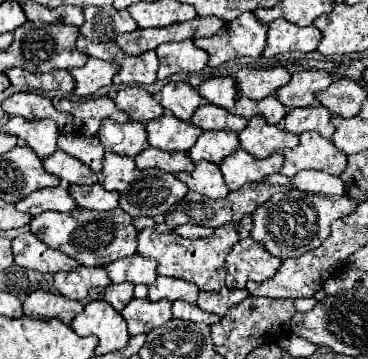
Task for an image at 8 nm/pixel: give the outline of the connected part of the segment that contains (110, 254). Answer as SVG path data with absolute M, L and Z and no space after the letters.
M74 208L72 212L44 212L32 218L30 230L50 248L64 252L82 266L106 266L136 252L138 232L132 226L132 218L120 208L114 208L110 212L96 212L88 208Z

